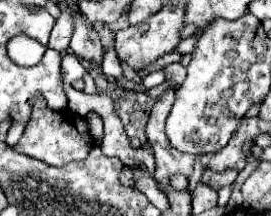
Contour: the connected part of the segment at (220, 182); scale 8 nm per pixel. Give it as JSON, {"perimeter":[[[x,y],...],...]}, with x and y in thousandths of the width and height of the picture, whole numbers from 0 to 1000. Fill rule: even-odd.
{"perimeter":[[[860,782],[823,792],[823,801],[786,801],[786,792],[771,792],[771,801],[756,792],[749,801],[749,847],[801,884],[830,861],[852,856],[867,829],[875,829],[875,792],[860,792]]]}

